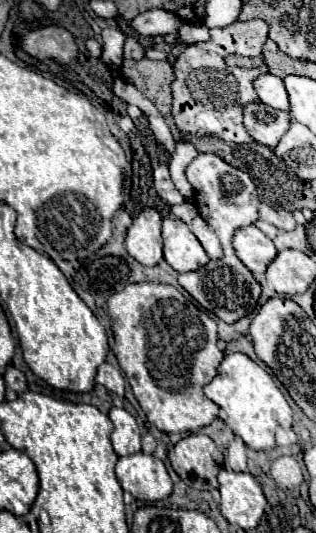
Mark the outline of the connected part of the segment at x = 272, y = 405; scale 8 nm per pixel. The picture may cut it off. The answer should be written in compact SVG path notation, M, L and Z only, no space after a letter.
M228 353L218 365L216 377L204 385L204 395L210 397L218 407L222 407L228 415L226 423L232 427L234 435L242 437L242 441L256 451L272 449L276 445L274 433L276 427L292 425L292 409L286 397L276 387L272 375L262 369L256 361L252 361L246 353Z

